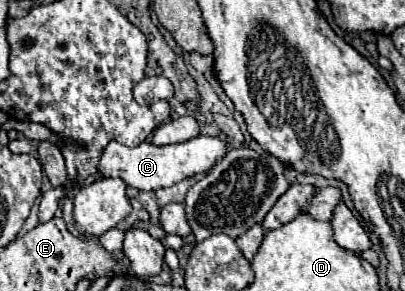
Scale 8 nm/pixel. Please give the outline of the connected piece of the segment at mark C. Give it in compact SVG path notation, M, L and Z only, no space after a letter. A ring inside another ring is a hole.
M197 136L183 144L171 144L171 146L155 146L149 142L141 142L135 148L123 146L115 140L111 140L99 160L97 174L101 176L119 176L127 186L133 186L141 192L151 192L157 188L169 188L193 174L207 172L215 162L219 162L227 152L227 144L221 138L213 136Z

